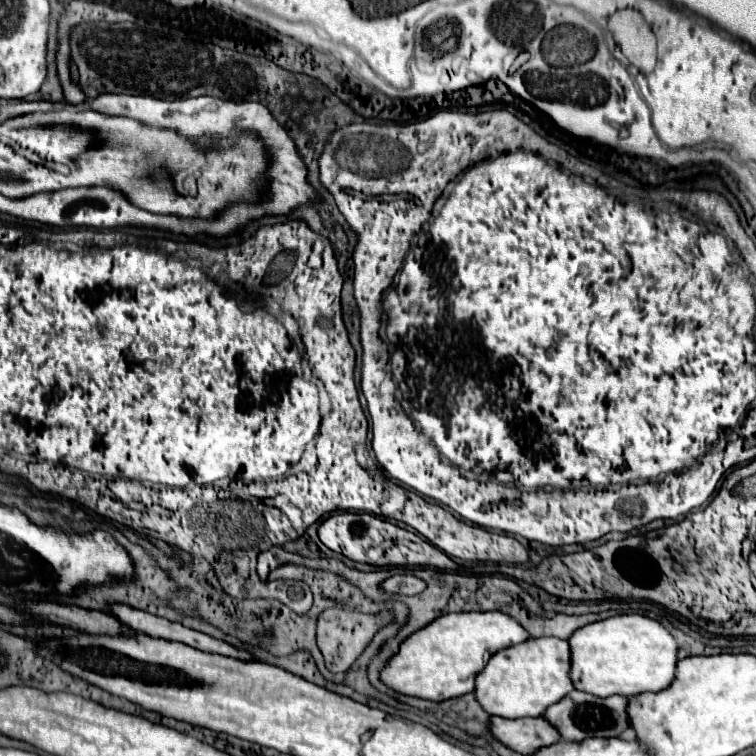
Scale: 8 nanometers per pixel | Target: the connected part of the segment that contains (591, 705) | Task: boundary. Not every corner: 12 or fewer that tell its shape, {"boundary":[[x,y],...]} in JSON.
{"boundary":[[572,691],[544,717],[564,741],[620,737],[628,699]]}

